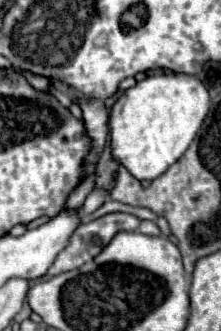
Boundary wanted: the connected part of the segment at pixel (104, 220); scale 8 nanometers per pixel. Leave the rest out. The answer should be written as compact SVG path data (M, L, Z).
M110 213L96 221L80 225L72 235L68 247L60 251L54 265L42 279L52 279L62 271L78 269L82 263L88 263L90 259L100 255L100 251L112 241L116 233L136 231L138 225L140 225L140 219L128 213Z

